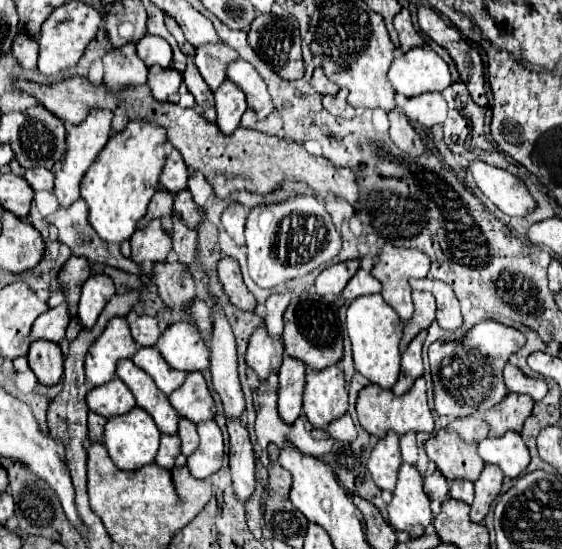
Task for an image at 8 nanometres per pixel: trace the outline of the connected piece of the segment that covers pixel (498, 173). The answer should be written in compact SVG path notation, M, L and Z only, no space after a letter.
M474 160L468 170L474 176L476 186L484 192L484 196L494 202L508 216L526 216L536 208L536 202L528 194L526 186L510 172L494 168L486 162Z

